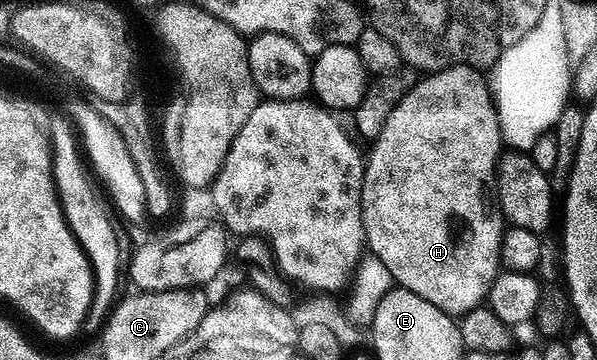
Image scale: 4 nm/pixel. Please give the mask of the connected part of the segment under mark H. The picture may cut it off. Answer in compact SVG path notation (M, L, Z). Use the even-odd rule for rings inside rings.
M473 65L459 67L444 67L442 71L434 71L418 78L411 90L401 98L399 105L391 109L391 117L387 117L387 125L379 133L377 139L372 140L367 158L364 160L365 176L362 181L362 223L365 226L365 242L372 258L383 261L391 273L394 284L406 287L411 293L419 293L423 301L431 301L448 315L460 317L482 306L488 300L489 288L497 280L501 265L501 236L503 234L503 216L495 206L495 176L497 161L503 151L501 126L497 120L497 109L493 106L493 96L490 88L481 80L482 72Z

